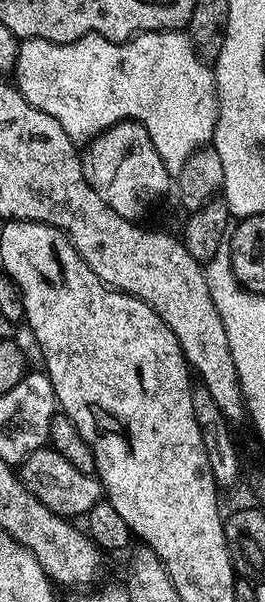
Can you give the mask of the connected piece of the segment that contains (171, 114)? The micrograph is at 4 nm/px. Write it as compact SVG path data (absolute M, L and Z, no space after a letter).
M181 30L148 31L135 34L125 41L106 39L103 35L95 35L93 33L80 37L71 43L53 43L47 39L23 39L18 49L17 75L16 86L18 92L33 107L48 113L48 117L55 119L60 125L60 129L64 129L64 133L68 133L68 137L75 145L89 144L91 140L97 138L107 128L122 120L134 120L142 123L147 129L148 137L151 138L156 153L163 159L164 165L170 171L171 176L174 177L178 176L184 161L188 161L188 157L192 157L192 153L196 148L209 144L213 140L214 127L218 124L218 89L214 82L213 70L203 60L199 59L198 55L194 52L194 45L190 42L189 34L183 33Z

